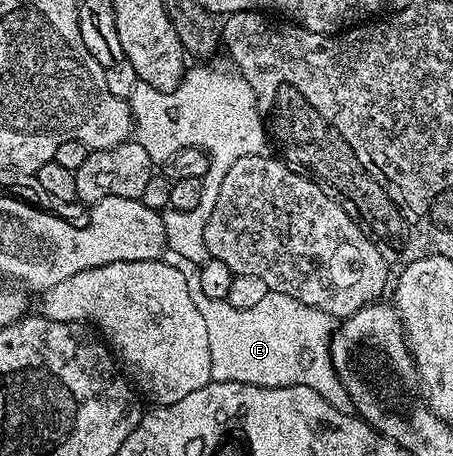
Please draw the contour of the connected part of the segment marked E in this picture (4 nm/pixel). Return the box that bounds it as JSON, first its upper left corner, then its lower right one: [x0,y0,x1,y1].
[192,285,353,413]

